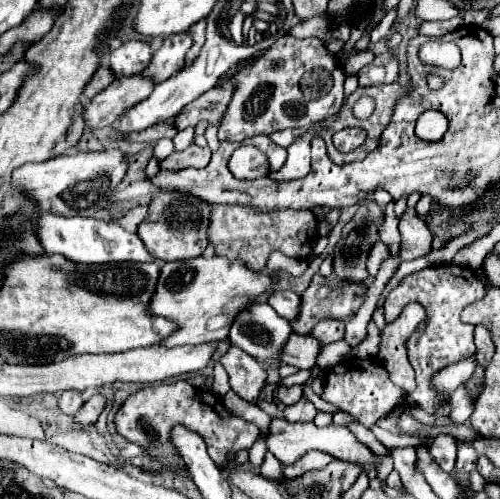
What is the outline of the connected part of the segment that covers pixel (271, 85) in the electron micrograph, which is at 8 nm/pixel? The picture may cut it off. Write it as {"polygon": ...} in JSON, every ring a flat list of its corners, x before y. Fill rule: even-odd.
{"polygon":[[285,35,281,39,277,39,269,51,251,61,249,65,245,65,239,73,237,73,237,89,233,93,233,101,227,107,225,119,219,125,219,139,231,139,241,143,247,137,253,135,267,135,271,131,279,131,279,129,287,129,287,127,307,127,311,123,323,121,335,113,339,113,341,109,341,101,343,101,343,83,345,83,345,71,339,69,339,61,327,51,327,47,323,45,323,41,319,39,295,39,291,35],[311,71,311,91,309,95,303,89,303,77]]}

